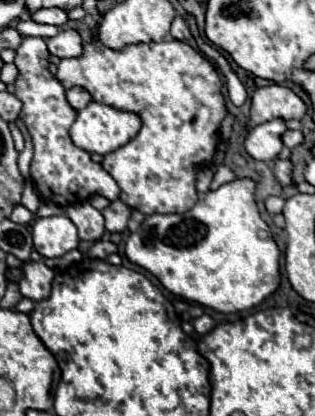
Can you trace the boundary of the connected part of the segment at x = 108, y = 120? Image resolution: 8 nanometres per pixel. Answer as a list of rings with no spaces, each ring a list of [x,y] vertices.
[[[91,101],[85,109],[79,111],[69,133],[71,133],[71,139],[77,147],[81,147],[89,153],[107,155],[107,153],[119,149],[121,145],[129,143],[139,133],[139,129],[141,129],[141,117],[135,111],[119,111],[119,109],[109,107],[105,103]]]

